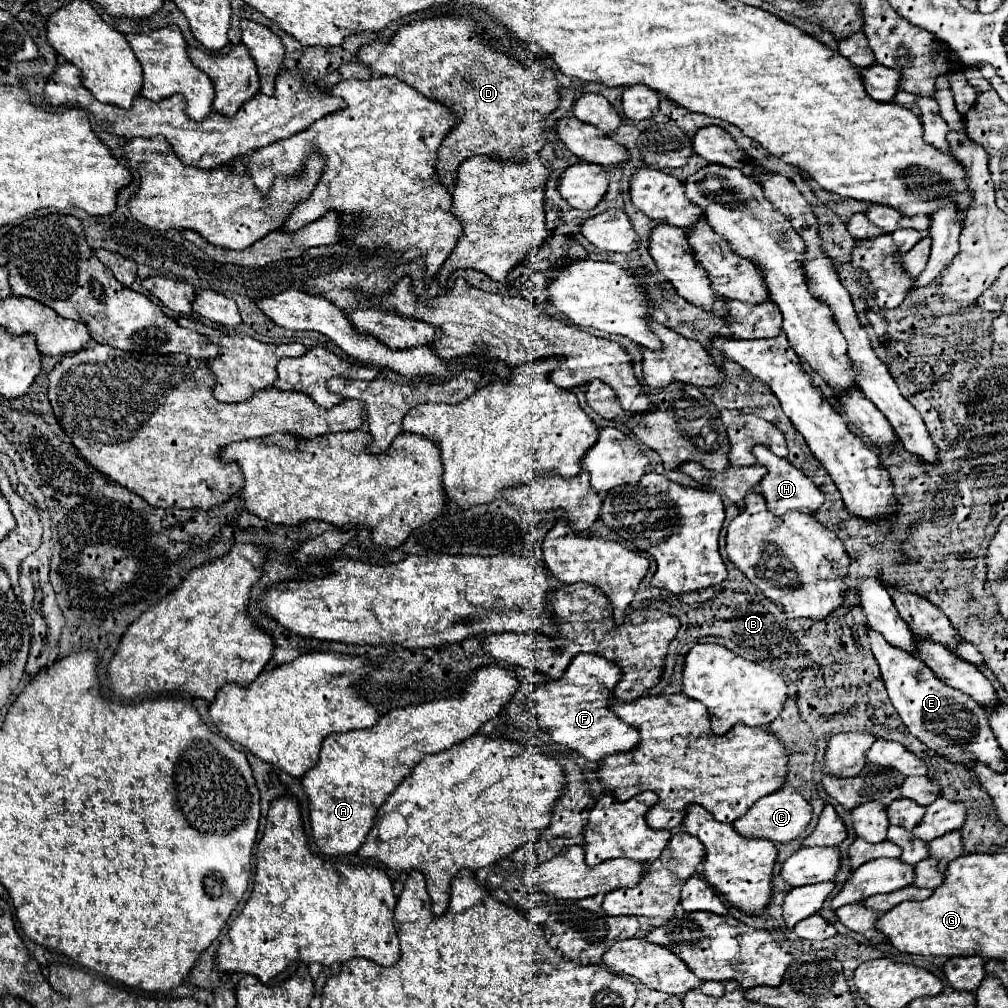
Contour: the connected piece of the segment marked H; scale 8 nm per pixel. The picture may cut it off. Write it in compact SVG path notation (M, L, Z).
M777 456L775 466L769 468L767 476L759 484L759 490L767 500L767 508L775 512L775 516L783 516L793 510L815 514L825 502L821 490L811 478L791 466L789 460L781 460Z

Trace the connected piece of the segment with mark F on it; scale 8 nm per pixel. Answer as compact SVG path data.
M579 654L573 658L563 678L533 688L529 706L537 712L539 726L549 732L553 742L569 746L587 760L601 762L605 756L633 750L641 740L639 730L619 720L609 708L609 698L613 698L611 688L615 688L619 676L623 676L623 672L607 658L599 654Z

